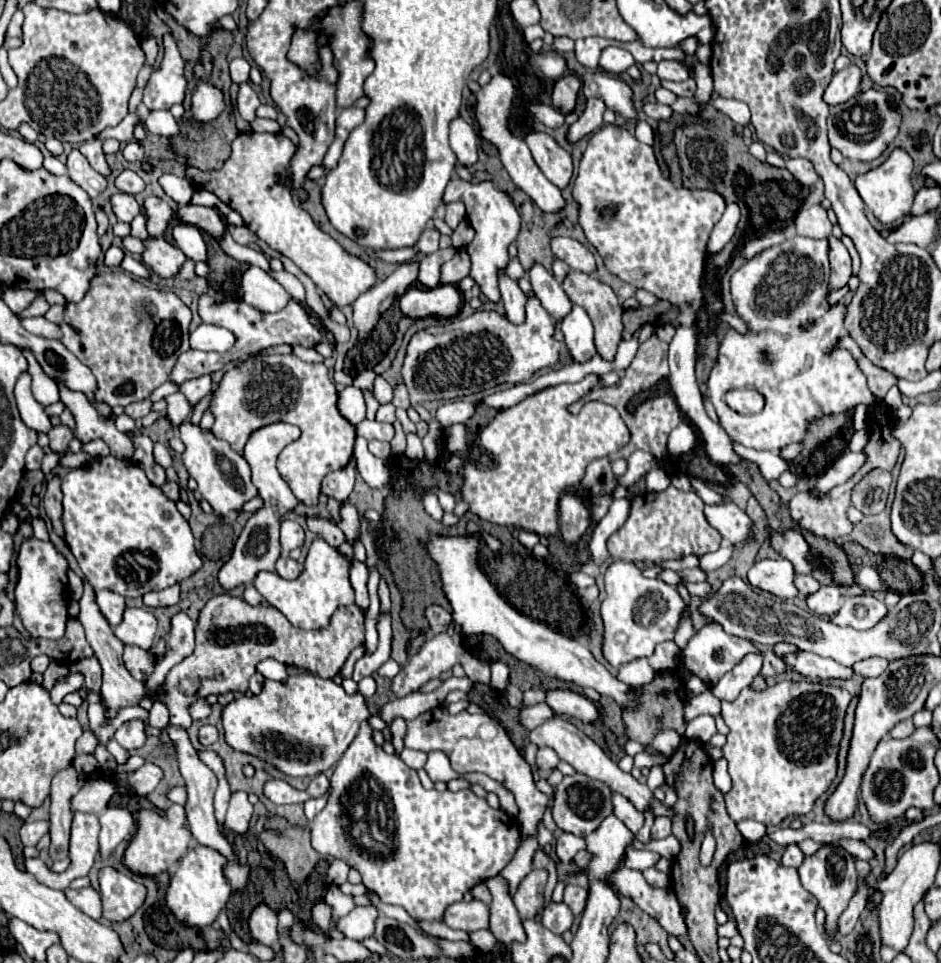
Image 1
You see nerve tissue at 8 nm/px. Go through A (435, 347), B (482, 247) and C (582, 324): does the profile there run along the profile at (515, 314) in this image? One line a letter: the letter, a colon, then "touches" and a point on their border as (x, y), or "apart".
A: touches (524, 316)
B: touches (498, 285)
C: apart

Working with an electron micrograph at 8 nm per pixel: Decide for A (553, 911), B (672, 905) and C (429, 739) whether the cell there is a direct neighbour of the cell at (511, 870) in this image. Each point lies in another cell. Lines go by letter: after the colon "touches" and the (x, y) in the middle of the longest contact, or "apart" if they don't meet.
A: apart
B: apart
C: touches (529, 835)

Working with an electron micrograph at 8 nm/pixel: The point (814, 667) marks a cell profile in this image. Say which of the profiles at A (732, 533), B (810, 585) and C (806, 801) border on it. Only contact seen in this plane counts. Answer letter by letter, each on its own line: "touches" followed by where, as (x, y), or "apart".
A: apart
B: apart
C: touches (821, 680)

